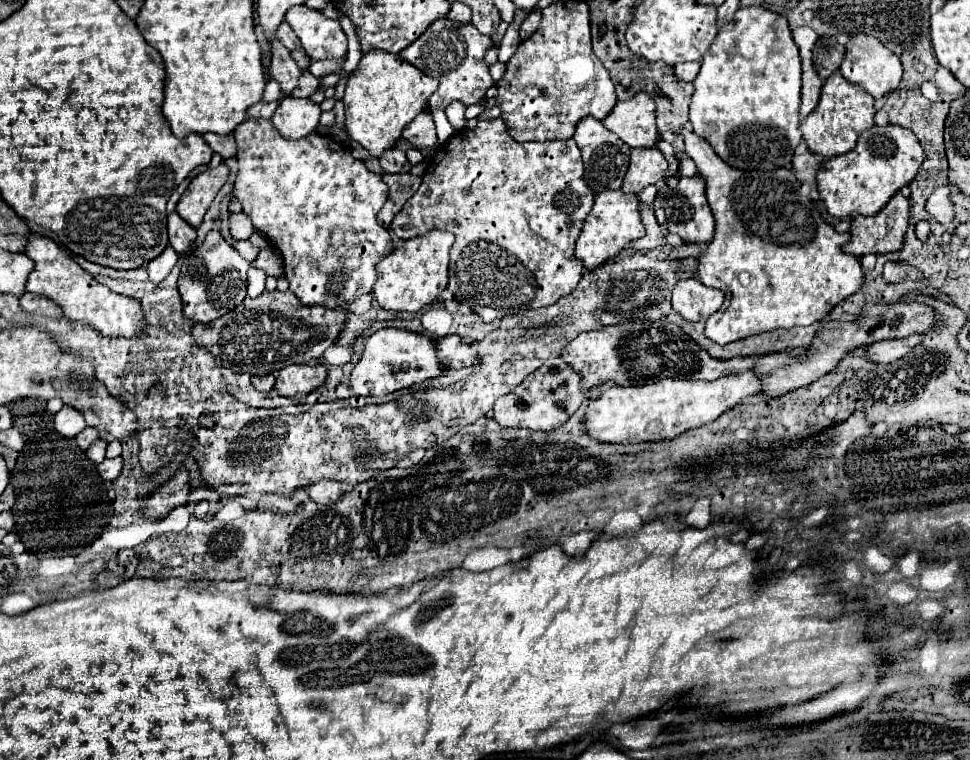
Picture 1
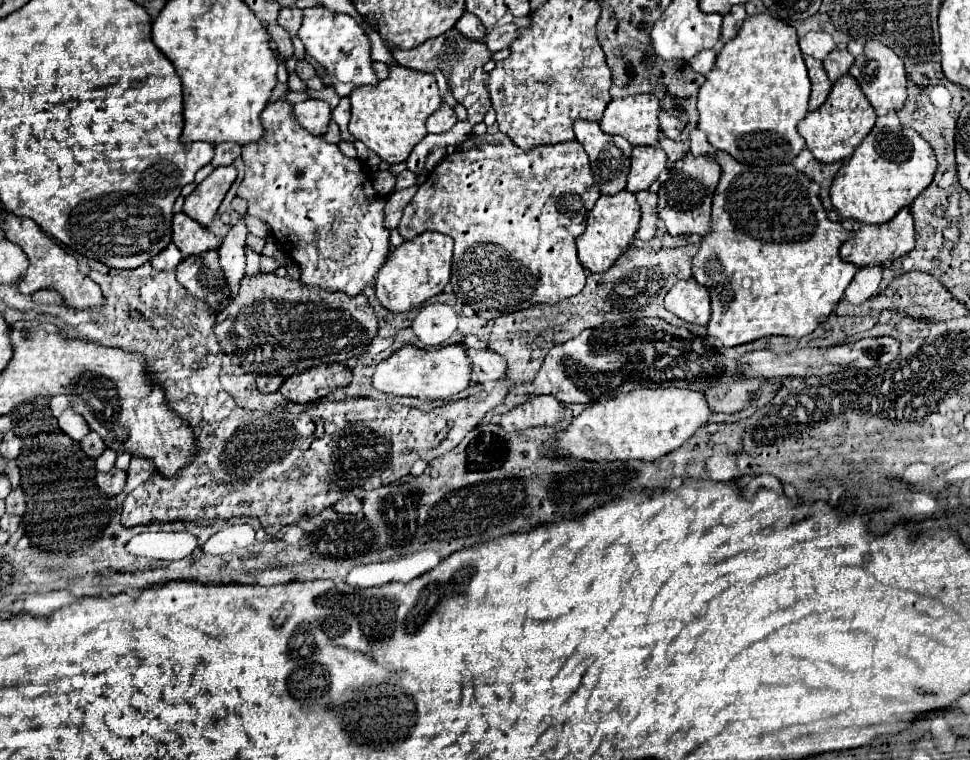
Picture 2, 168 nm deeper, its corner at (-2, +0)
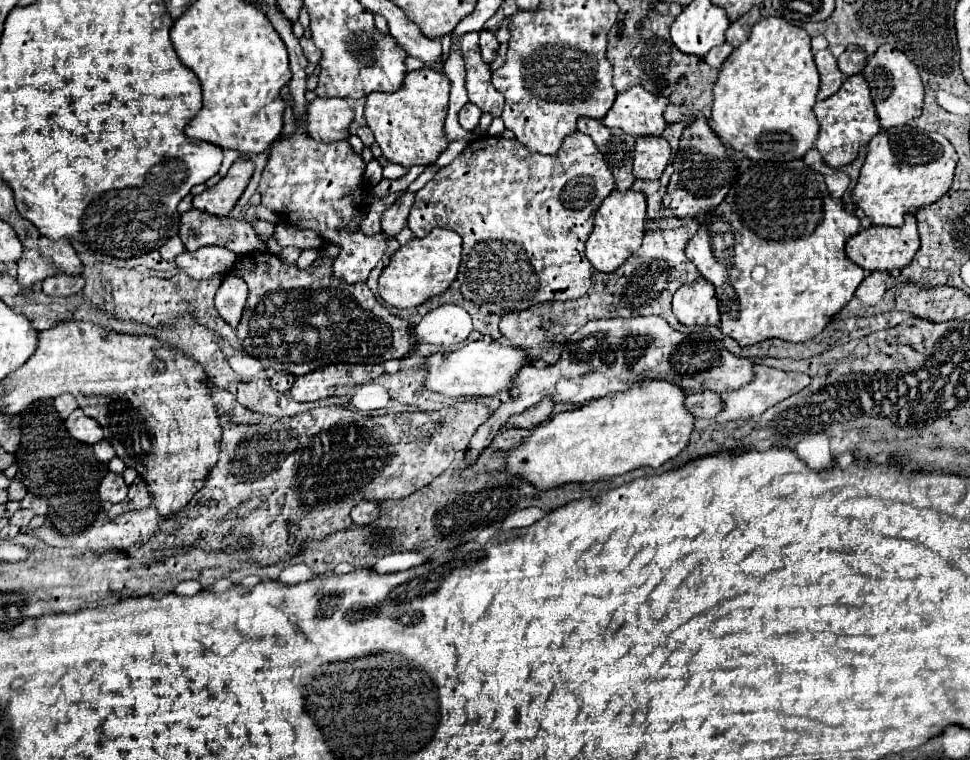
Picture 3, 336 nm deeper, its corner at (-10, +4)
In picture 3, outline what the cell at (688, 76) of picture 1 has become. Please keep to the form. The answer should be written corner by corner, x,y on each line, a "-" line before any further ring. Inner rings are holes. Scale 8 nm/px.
726,42
724,46
716,46
714,50
710,50
706,56
704,56
704,62
708,64
708,66
714,66
714,68
720,68
722,66
722,62
730,56
730,52
732,52
734,48

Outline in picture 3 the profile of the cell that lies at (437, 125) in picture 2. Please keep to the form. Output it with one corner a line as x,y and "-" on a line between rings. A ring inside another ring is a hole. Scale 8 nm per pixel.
468,102
468,104
466,104
462,110
460,110
460,114
458,114
458,120
460,120
460,126
462,126
464,130
474,130
474,128
478,126
478,120
480,120
480,116
482,116
480,108

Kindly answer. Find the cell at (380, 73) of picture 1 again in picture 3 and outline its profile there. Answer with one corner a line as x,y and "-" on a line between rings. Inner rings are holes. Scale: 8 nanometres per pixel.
424,66
406,74
406,82
400,90
392,94
368,94
364,106
364,118
368,128
374,132
376,142
382,148
382,154
396,164
414,166
414,164
432,164
440,152
448,146
444,138
444,118
448,112
448,94
450,80
444,74
434,72

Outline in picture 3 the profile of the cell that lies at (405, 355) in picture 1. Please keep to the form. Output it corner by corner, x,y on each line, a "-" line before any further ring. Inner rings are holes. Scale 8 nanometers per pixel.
488,340
466,342
462,348
454,352
444,352
444,354
438,352
424,360
422,364
422,370
426,372
424,388
430,392
438,392
442,396
452,396
452,398
492,396
502,390
508,390
514,372
528,362
530,362
528,354
512,346
502,346
498,342
488,342

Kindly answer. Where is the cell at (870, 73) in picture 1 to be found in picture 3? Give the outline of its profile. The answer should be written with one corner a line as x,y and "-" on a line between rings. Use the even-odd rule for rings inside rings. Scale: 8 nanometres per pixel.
882,44
874,56
868,60
866,68
862,70
862,76
868,80
872,90
872,100
880,118
882,128
902,126
910,118
918,118
922,114
922,102
924,102
924,86
920,80
920,74
916,66
906,58
904,52
892,48
890,44

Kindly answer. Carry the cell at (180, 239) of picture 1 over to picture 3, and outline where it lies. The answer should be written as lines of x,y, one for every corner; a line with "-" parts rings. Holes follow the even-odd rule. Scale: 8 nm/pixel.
192,208
180,218
180,238
186,250
194,252
202,246
222,246
236,254
252,254
268,250
266,242
262,242
252,226
244,220
236,218
220,218
210,216

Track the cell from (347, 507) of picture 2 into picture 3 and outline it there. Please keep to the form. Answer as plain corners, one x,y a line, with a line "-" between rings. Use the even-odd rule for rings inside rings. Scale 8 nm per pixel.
358,502
358,506
354,506
354,510
350,512
354,524
368,524
376,520
378,514
380,514
380,508
376,502

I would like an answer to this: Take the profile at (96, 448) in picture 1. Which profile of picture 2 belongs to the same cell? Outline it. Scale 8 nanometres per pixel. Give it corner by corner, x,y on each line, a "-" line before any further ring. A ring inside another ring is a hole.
104,450
104,454
96,460
96,470
106,472
106,470
110,470
110,466
114,466
114,462
116,462
114,450

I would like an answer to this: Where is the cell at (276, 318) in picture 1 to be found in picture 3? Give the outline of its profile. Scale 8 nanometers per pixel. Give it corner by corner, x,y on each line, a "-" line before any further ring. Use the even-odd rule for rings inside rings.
270,252
244,254
238,272
248,284
248,300
242,312
242,320
236,326
236,336
242,342
244,352
258,358
262,368
290,372
294,376
304,376
318,366
328,366
336,362
352,364
378,364
390,358
406,356
412,346
408,342
410,324
390,314
372,294
366,284
346,284
332,276
332,260
318,260
308,270
298,270
294,264
280,262

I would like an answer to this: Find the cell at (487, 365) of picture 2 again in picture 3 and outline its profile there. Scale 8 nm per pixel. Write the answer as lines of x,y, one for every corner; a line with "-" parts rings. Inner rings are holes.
646,316
646,318
610,318
610,320
592,320
586,326
582,326
578,332
570,336
566,342
560,360
552,366
522,366
518,374
514,376
512,382
512,396
506,404
502,404
498,410
492,412
492,416
474,432
470,444
468,444
468,454
476,456
482,452
494,434
506,424
506,420
512,414
524,412
526,408
538,404
544,396
550,396
554,402
570,402
576,406
582,406
594,398
602,398
620,390
628,390
630,384
634,384
640,378
654,378
654,380
666,380
672,382
686,392
704,392
704,390
714,390
714,392
726,392
726,390
738,390
754,380
754,362
750,358
738,358
730,354
722,340
710,340
708,332
692,332
684,334
672,328
664,318
660,316

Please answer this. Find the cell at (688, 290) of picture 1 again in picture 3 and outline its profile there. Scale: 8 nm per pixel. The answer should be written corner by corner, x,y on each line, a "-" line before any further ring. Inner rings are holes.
698,278
694,284
686,284
676,290
672,308
676,318
686,326
718,326
720,310
714,294
714,286
704,278

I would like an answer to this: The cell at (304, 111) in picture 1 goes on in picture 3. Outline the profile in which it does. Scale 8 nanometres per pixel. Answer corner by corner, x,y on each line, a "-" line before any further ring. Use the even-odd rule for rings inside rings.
314,98
308,104
308,134
320,142
348,138
348,124
354,112
342,98

